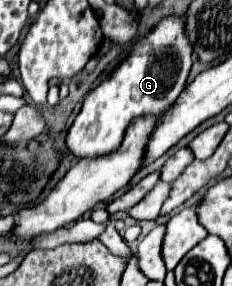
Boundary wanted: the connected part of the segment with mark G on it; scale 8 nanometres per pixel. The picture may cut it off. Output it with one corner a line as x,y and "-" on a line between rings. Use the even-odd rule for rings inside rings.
164,17
150,35
136,41
130,55
84,99
82,111
68,131
68,151
78,157
100,157
116,147
124,139
124,131
130,121
146,113
166,111
186,87
186,79
192,67
192,41
186,35
186,23
182,17

